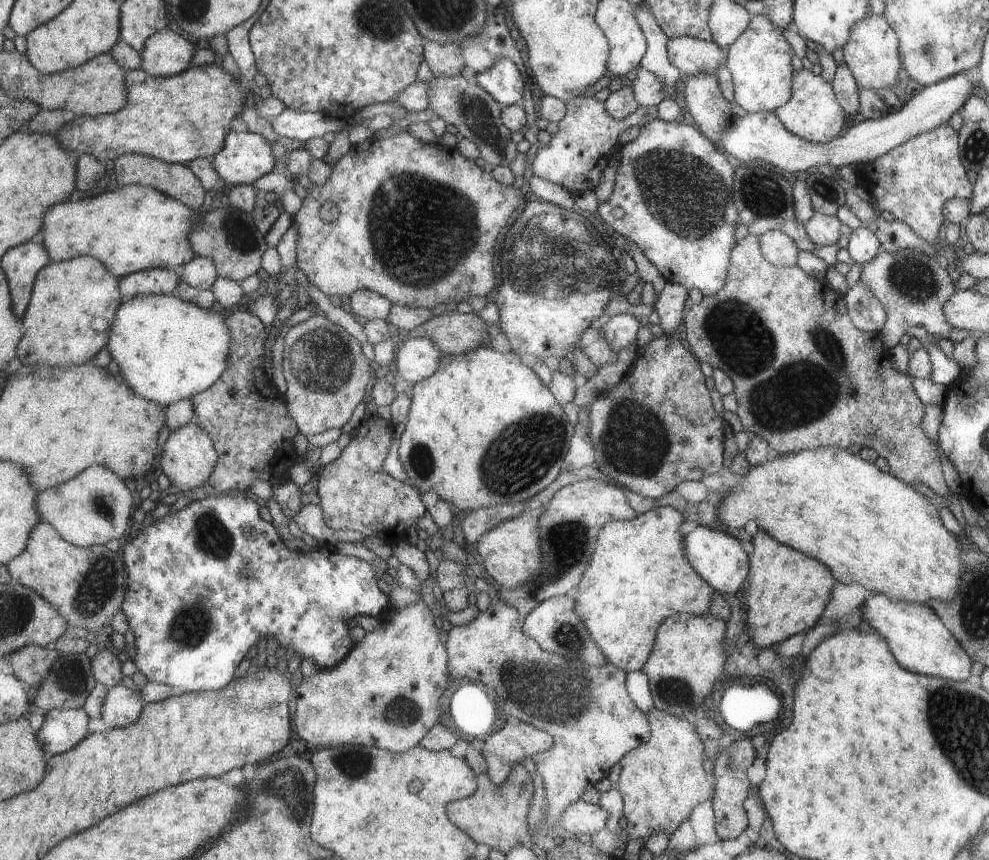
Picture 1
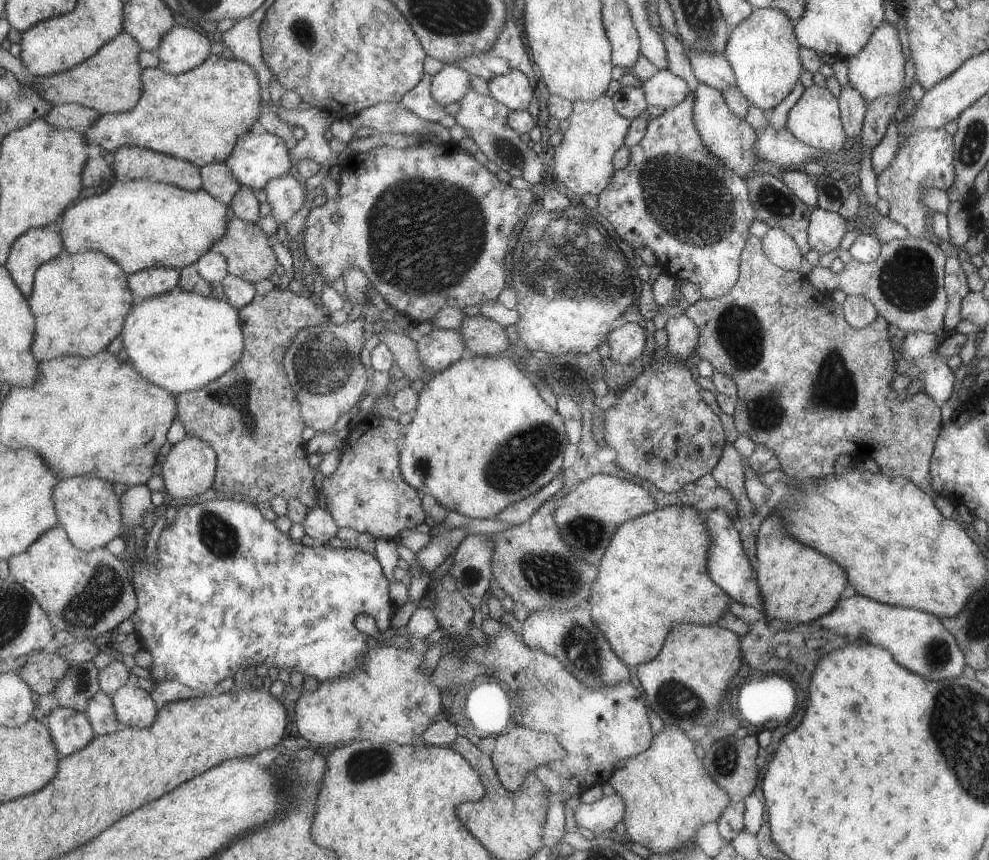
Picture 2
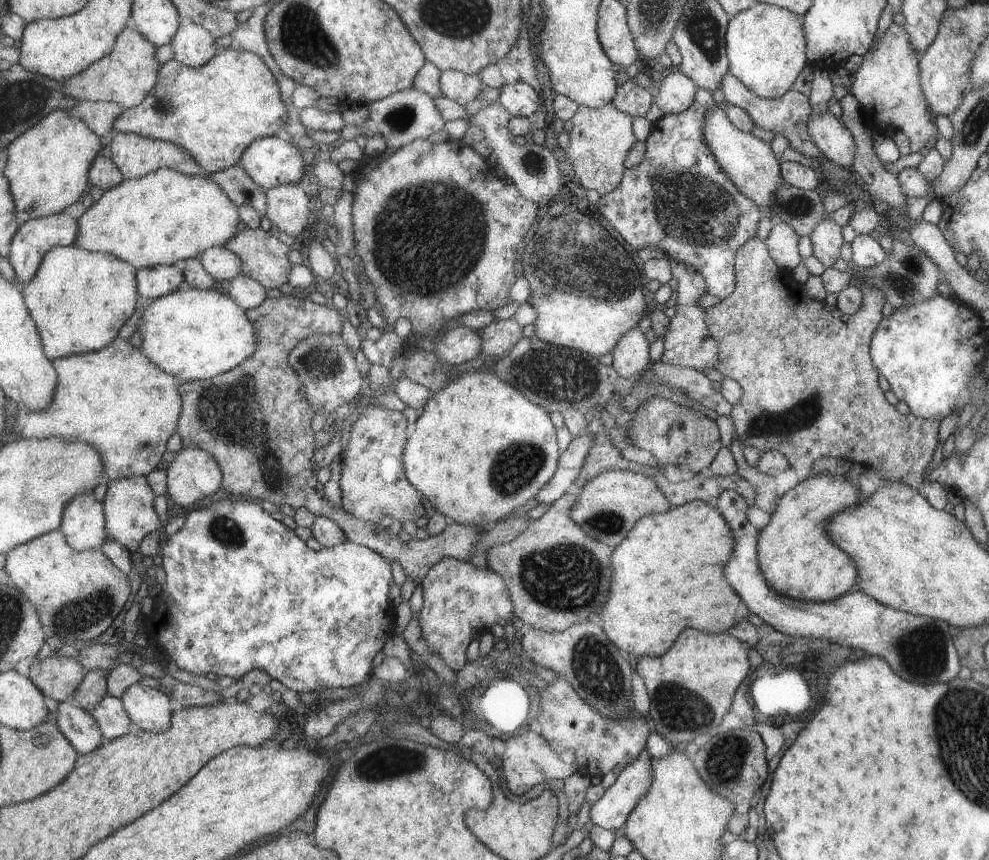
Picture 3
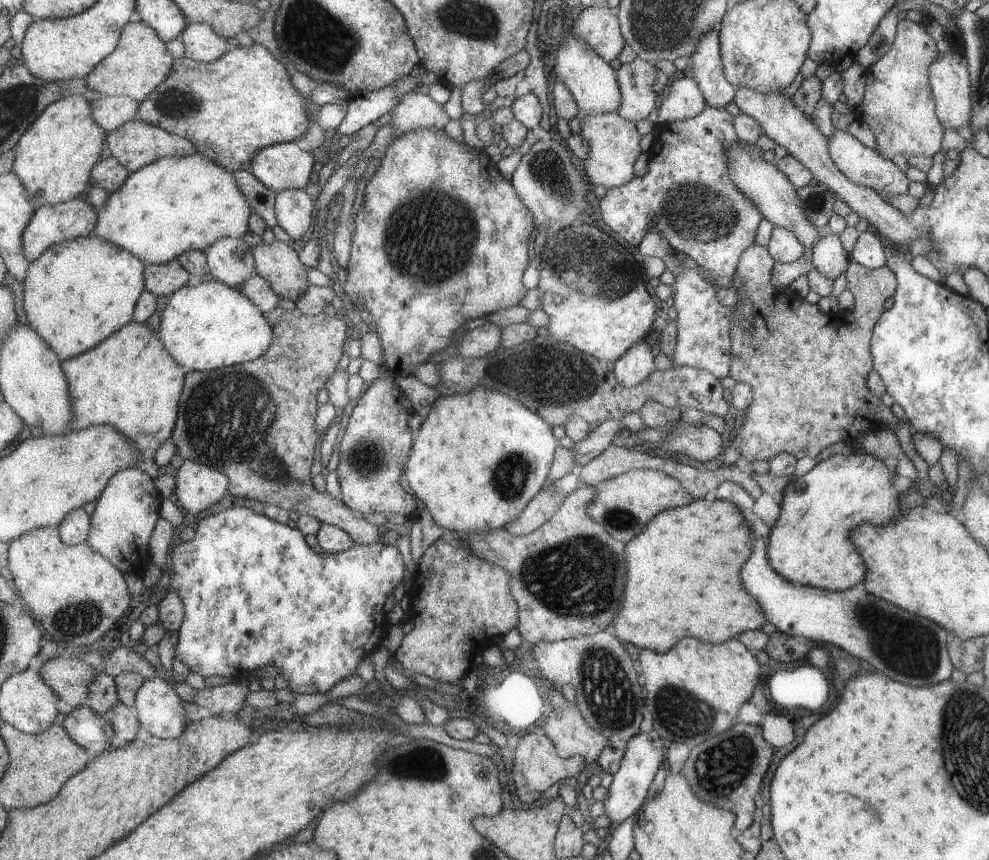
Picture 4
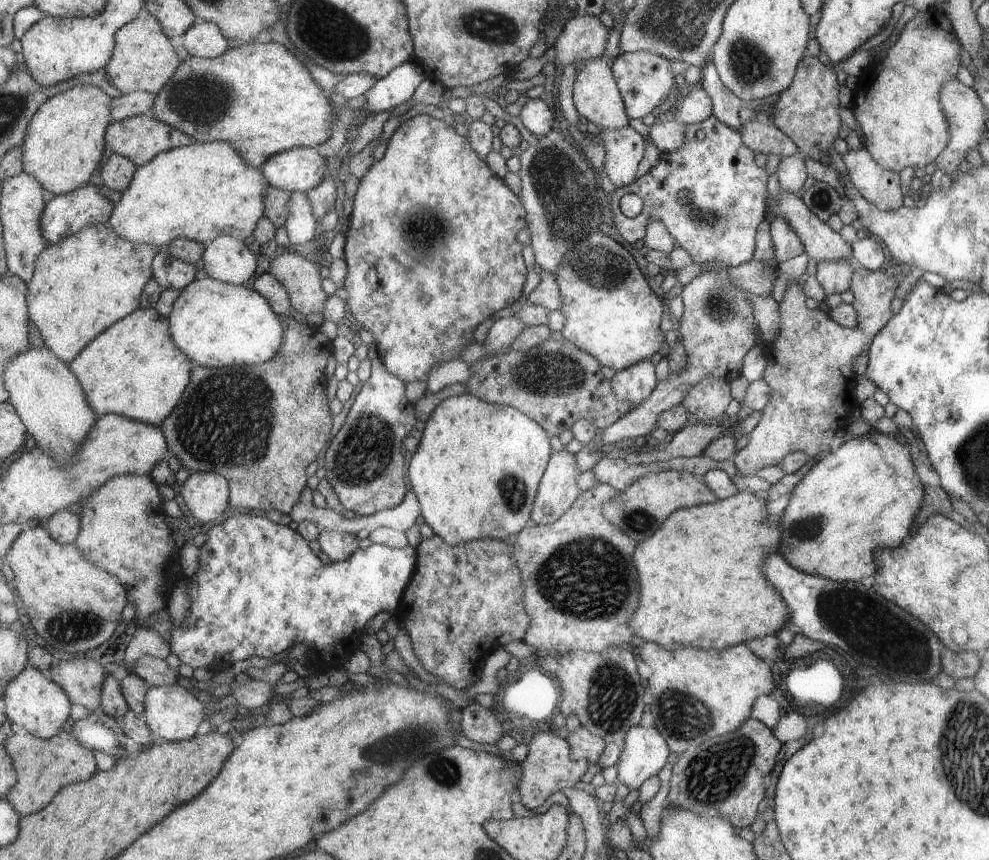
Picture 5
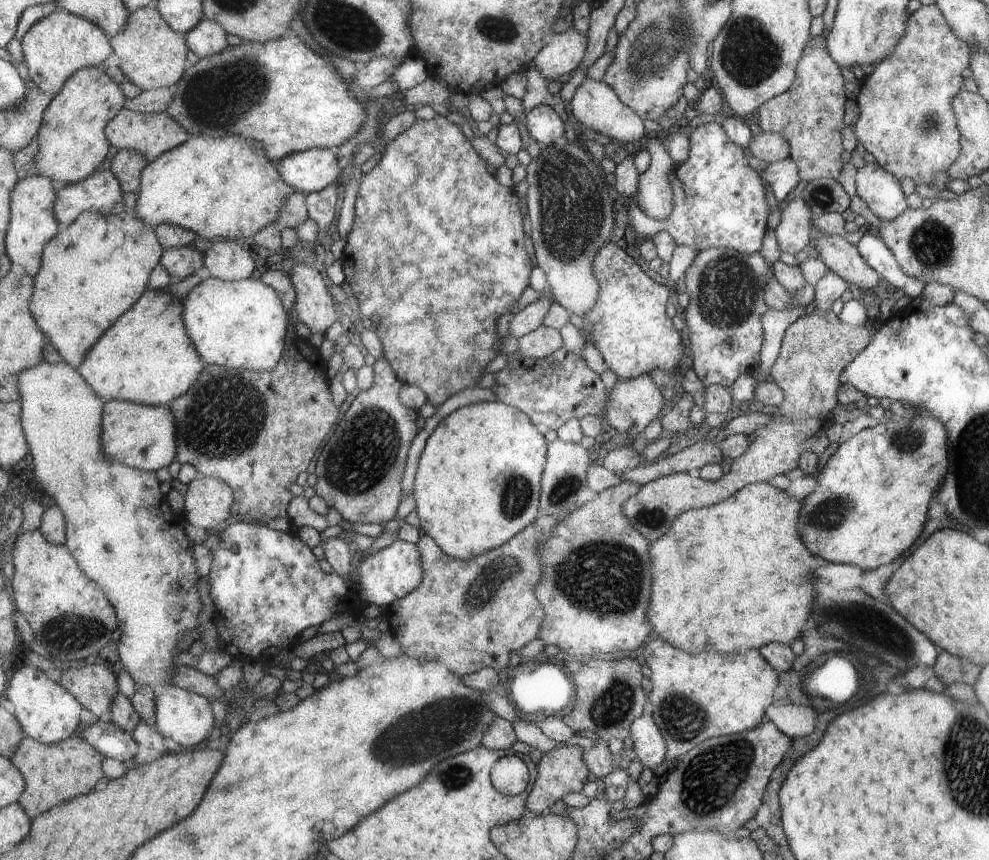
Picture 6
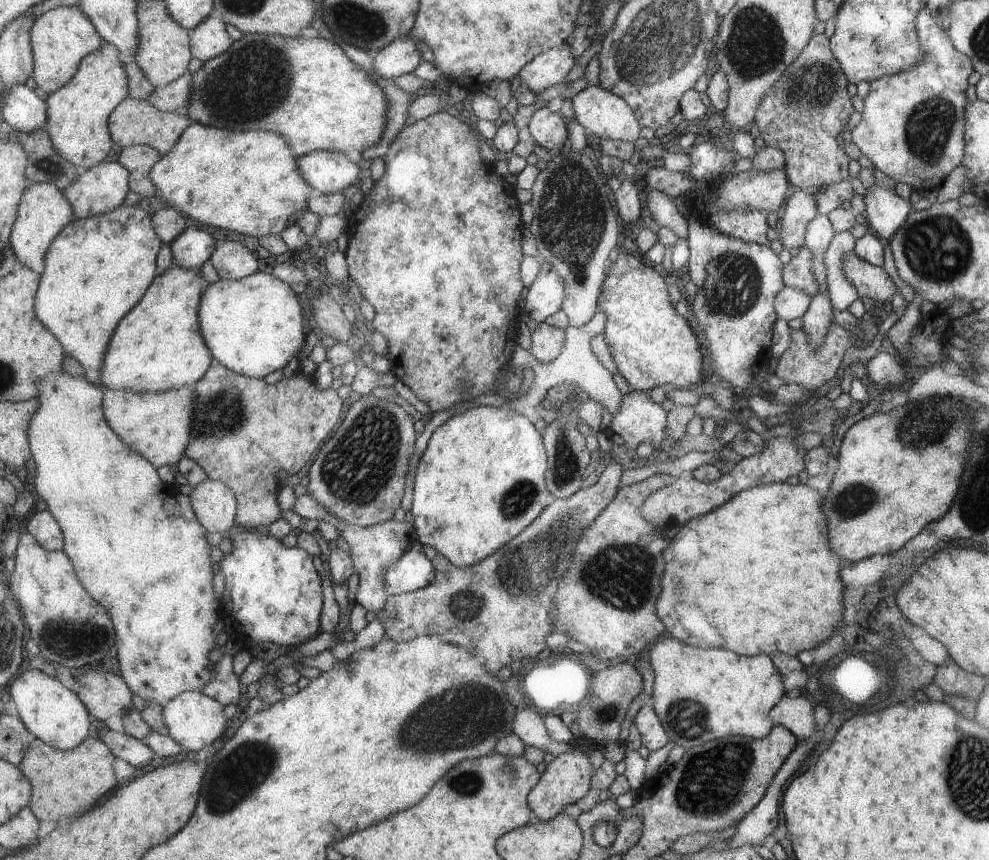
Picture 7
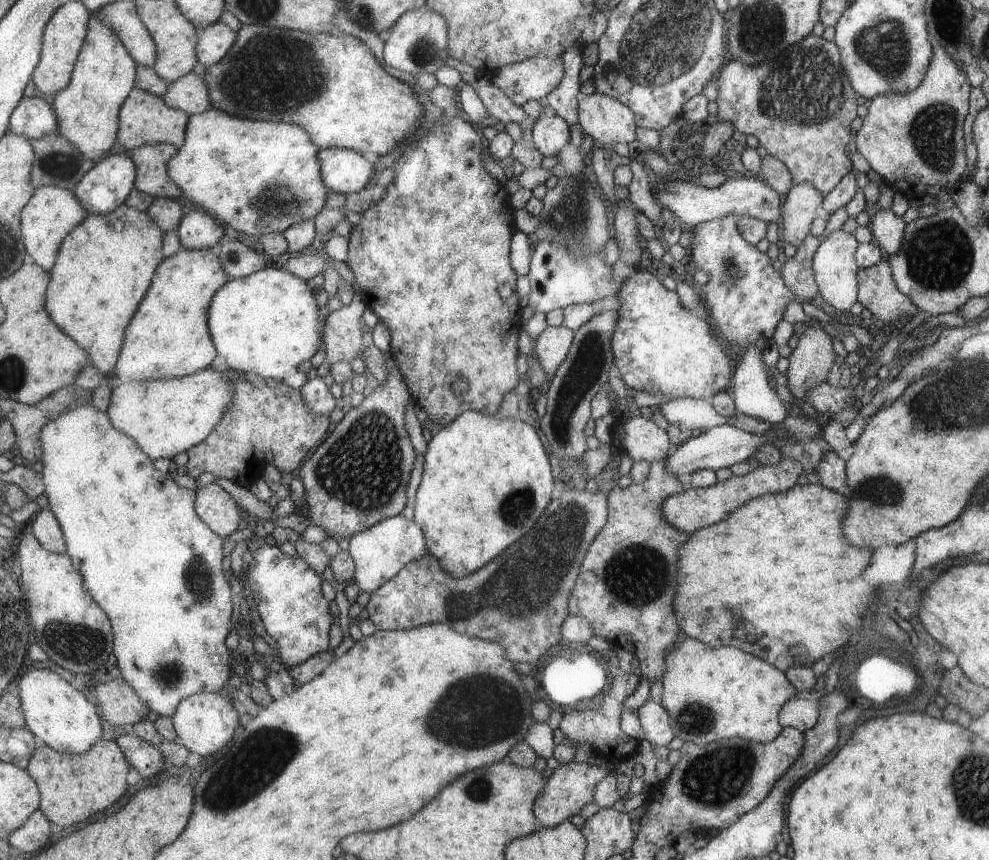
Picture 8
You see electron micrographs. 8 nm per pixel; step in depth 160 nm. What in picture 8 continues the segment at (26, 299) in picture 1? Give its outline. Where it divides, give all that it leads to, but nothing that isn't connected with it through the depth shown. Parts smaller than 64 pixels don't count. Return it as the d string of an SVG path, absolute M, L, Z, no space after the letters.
M127 152L108 155L98 162L83 177L83 180L74 188L74 193L79 197L83 206L91 215L104 215L113 212L129 198L129 194L136 189L138 166L134 158Z

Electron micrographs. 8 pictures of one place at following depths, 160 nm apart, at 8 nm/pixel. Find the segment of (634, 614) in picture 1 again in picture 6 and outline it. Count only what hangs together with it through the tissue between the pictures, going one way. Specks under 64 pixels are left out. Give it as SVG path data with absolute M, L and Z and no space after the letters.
M763 481L762 483L749 483L735 491L733 495L723 499L713 506L689 509L677 516L671 528L665 535L651 544L651 564L655 564L655 592L651 592L651 624L655 624L655 634L676 649L688 653L701 651L718 653L742 653L751 649L760 649L767 643L791 644L801 637L803 625L808 624L813 604L815 604L816 590L812 579L816 575L816 569L825 567L825 560L807 552L806 545L799 534L800 502L790 499L786 491L782 491Z

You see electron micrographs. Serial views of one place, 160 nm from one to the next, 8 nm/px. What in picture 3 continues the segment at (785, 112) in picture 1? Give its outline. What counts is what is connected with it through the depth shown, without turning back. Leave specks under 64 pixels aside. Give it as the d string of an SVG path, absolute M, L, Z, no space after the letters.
M810 108L807 132L828 161L841 168L852 169L855 140L842 121L836 120L827 110L813 111Z

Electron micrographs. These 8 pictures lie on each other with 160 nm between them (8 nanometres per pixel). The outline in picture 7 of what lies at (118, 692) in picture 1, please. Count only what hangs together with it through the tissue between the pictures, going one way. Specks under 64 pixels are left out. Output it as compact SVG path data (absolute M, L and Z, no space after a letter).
M201 690L185 691L182 695L176 696L164 707L164 713L170 735L190 754L199 752L207 744L213 744L219 736L223 736L229 724L225 716L225 705Z

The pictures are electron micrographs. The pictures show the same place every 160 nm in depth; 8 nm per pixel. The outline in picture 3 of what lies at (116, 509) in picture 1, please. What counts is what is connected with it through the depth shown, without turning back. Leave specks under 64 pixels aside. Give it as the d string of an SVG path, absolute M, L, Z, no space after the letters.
M92 491L79 495L66 506L60 528L75 550L99 548L108 536L104 502L97 500Z

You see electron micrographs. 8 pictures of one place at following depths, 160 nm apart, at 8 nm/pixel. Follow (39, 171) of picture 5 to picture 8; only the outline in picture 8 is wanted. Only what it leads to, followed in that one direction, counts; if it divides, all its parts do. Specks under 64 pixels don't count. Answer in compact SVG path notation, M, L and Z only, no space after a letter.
M96 11L88 24L87 38L78 56L69 86L58 92L53 107L58 114L59 132L90 160L107 154L118 141L120 112L136 87L138 64L112 26Z

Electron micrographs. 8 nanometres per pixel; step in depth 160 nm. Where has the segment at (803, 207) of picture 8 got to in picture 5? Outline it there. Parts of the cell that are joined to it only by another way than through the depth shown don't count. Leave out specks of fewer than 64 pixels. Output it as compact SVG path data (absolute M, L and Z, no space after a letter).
M775 217L770 222L770 239L774 250L773 261L777 264L805 252L801 238L785 219Z

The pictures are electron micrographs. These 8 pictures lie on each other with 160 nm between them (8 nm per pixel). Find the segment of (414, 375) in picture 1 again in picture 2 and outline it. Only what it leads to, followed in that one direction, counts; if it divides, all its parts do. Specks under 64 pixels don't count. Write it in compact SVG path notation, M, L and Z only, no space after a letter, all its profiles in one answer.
M431 327L417 342L417 354L423 368L435 373L446 370L453 362L468 356L465 338L458 330L442 330Z

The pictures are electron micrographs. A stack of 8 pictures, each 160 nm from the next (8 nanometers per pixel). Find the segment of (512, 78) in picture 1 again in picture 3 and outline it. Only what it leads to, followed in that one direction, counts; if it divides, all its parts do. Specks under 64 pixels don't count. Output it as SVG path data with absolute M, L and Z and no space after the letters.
M521 80L513 84L505 84L499 92L499 102L508 108L512 116L528 117L535 112L539 100L531 85Z

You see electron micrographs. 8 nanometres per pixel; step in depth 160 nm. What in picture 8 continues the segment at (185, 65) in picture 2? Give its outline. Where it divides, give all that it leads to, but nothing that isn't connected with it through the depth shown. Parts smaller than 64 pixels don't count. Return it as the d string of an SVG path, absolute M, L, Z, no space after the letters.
M222 21L213 23L205 29L205 34L198 42L199 60L207 68L221 62L230 53L238 39L238 32L231 30Z

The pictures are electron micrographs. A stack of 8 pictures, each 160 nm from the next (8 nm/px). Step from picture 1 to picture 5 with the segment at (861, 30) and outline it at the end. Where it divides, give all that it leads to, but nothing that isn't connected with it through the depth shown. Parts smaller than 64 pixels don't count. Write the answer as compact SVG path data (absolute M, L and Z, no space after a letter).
M925 9L917 11L904 24L898 39L885 51L883 60L869 63L864 73L859 77L859 90L852 97L851 111L859 125L863 148L884 169L898 173L905 166L921 169L929 162L934 162L946 148L950 140L950 131L946 116L939 100L942 84L951 80L959 70L959 39L955 34L949 34L939 28L933 20L931 12Z

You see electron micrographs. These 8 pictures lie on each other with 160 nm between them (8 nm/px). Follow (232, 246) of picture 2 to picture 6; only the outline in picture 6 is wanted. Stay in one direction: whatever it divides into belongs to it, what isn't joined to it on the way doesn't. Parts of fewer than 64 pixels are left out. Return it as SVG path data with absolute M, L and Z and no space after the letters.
M297 263L288 273L297 293L294 304L296 318L308 326L311 334L319 332L325 335L340 317L327 278L307 263Z

